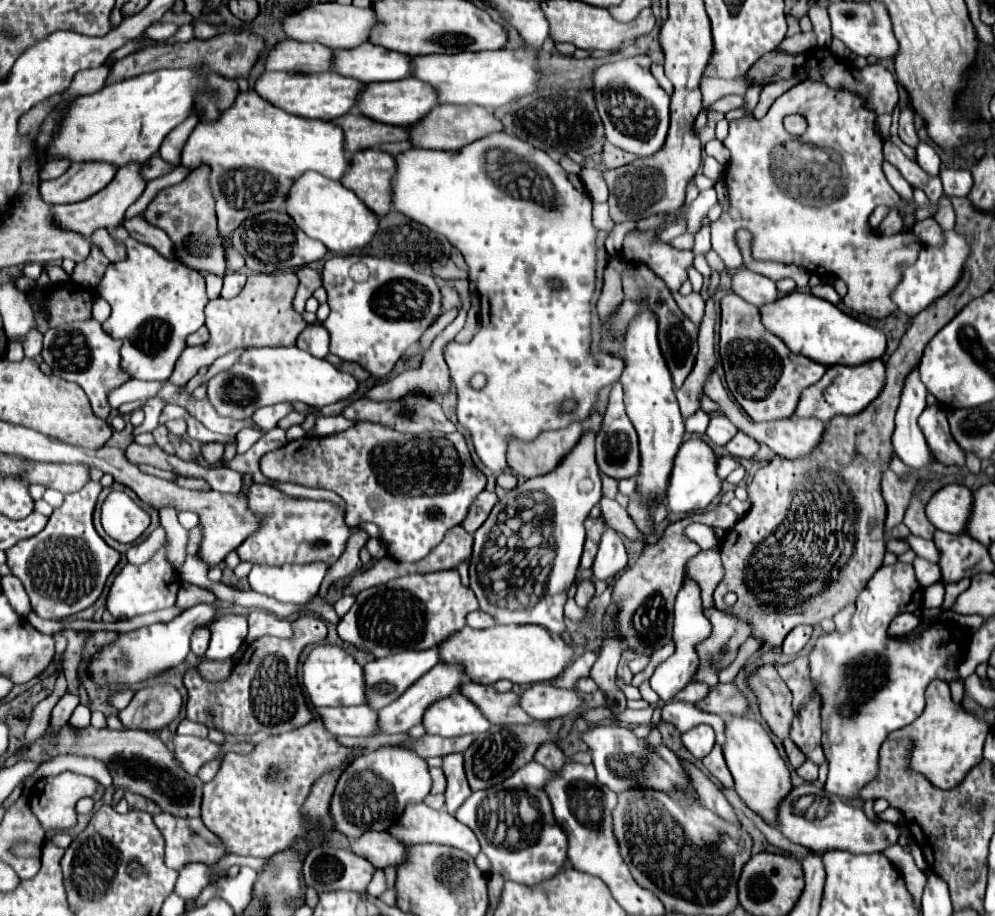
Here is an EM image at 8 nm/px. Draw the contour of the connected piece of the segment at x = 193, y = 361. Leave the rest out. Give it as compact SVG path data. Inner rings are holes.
M257 273L248 276L239 297L233 297L233 299L217 297L209 301L205 307L205 317L207 317L205 325L209 327L209 341L205 345L187 347L177 359L169 381L175 385L187 385L187 381L195 377L201 367L209 367L218 357L237 348L293 345L297 341L295 337L307 327L303 317L299 313L293 313L293 307L291 307L295 289L297 289L295 273ZM213 333L215 337L212 336Z

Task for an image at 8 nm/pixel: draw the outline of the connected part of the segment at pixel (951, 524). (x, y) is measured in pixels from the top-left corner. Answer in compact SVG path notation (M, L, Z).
M959 483L945 485L927 503L927 517L947 533L967 533L967 521L973 513L973 493Z

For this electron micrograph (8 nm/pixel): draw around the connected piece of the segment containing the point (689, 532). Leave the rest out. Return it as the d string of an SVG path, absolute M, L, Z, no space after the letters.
M701 523L689 525L689 529L685 529L685 535L691 537L693 541L697 541L701 549L715 549L719 545L715 529L713 527L705 527Z

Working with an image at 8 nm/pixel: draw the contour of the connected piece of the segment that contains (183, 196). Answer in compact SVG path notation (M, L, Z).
M197 167L187 179L159 191L145 209L145 219L169 233L173 241L173 257L189 269L213 275L225 275L227 257L223 251L223 239L217 233L217 213L213 193L209 191L209 167Z

